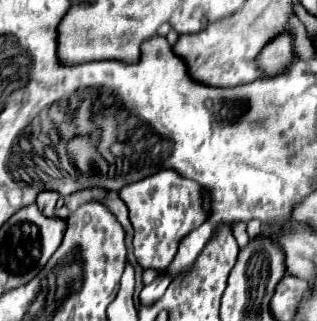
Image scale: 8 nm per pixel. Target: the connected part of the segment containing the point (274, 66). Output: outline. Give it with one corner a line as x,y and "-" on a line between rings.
285,33
285,35
273,39
261,51
261,57
257,59
257,65
261,65
261,69
265,69
265,75
277,75
277,73
285,71
285,67
293,61
293,57
295,57
293,37

